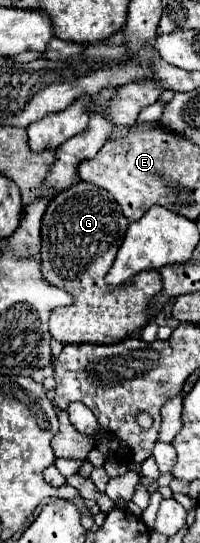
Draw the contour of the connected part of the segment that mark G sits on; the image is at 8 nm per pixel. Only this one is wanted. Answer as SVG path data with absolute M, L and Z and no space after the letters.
M76 182L62 194L50 200L46 214L42 216L42 270L48 282L62 286L74 296L72 306L64 306L50 316L50 334L54 340L64 344L116 344L130 332L146 326L146 304L154 294L162 290L162 278L156 270L136 274L126 286L108 286L104 276L114 262L118 244L128 228L128 218L122 214L118 204L104 198L98 186L90 182Z

